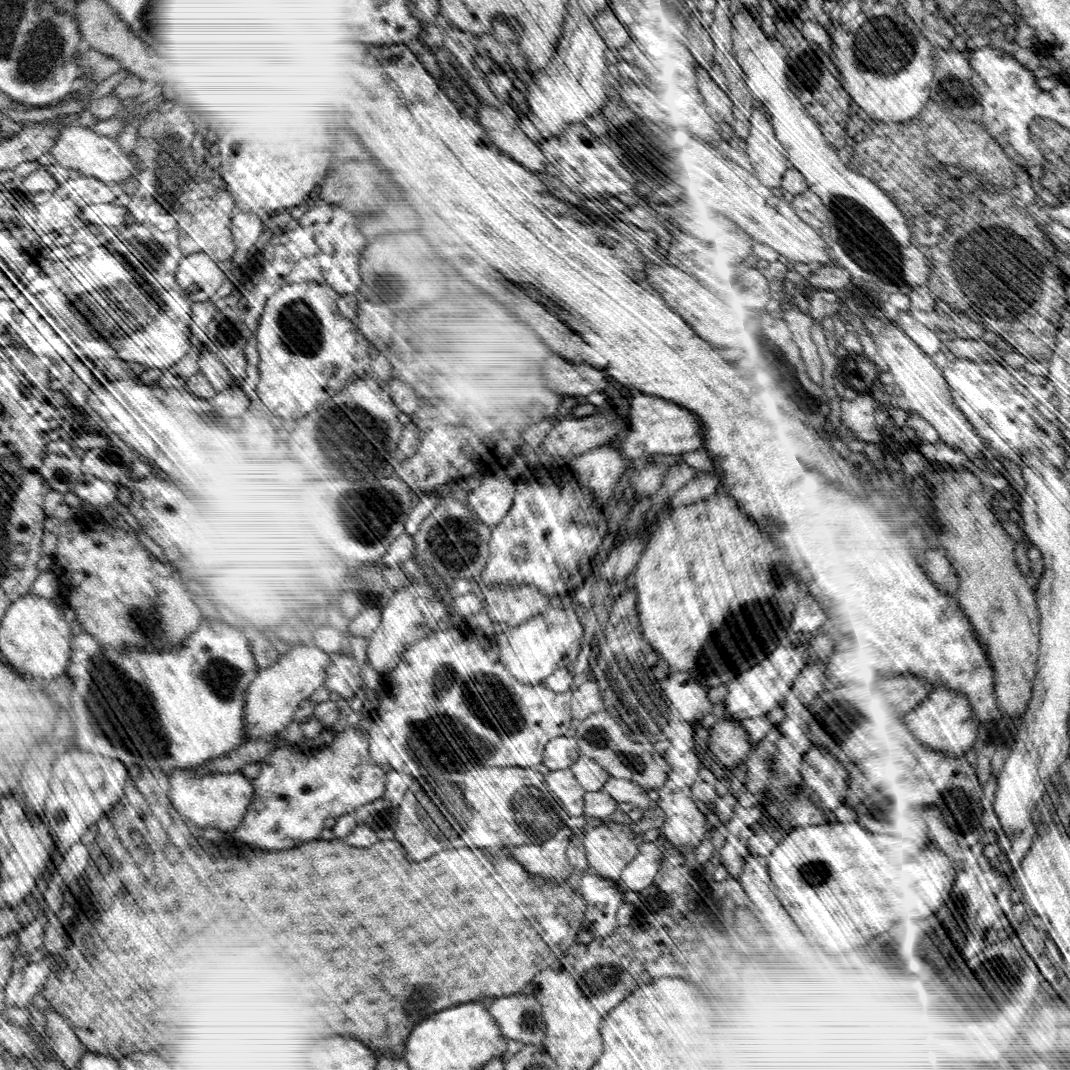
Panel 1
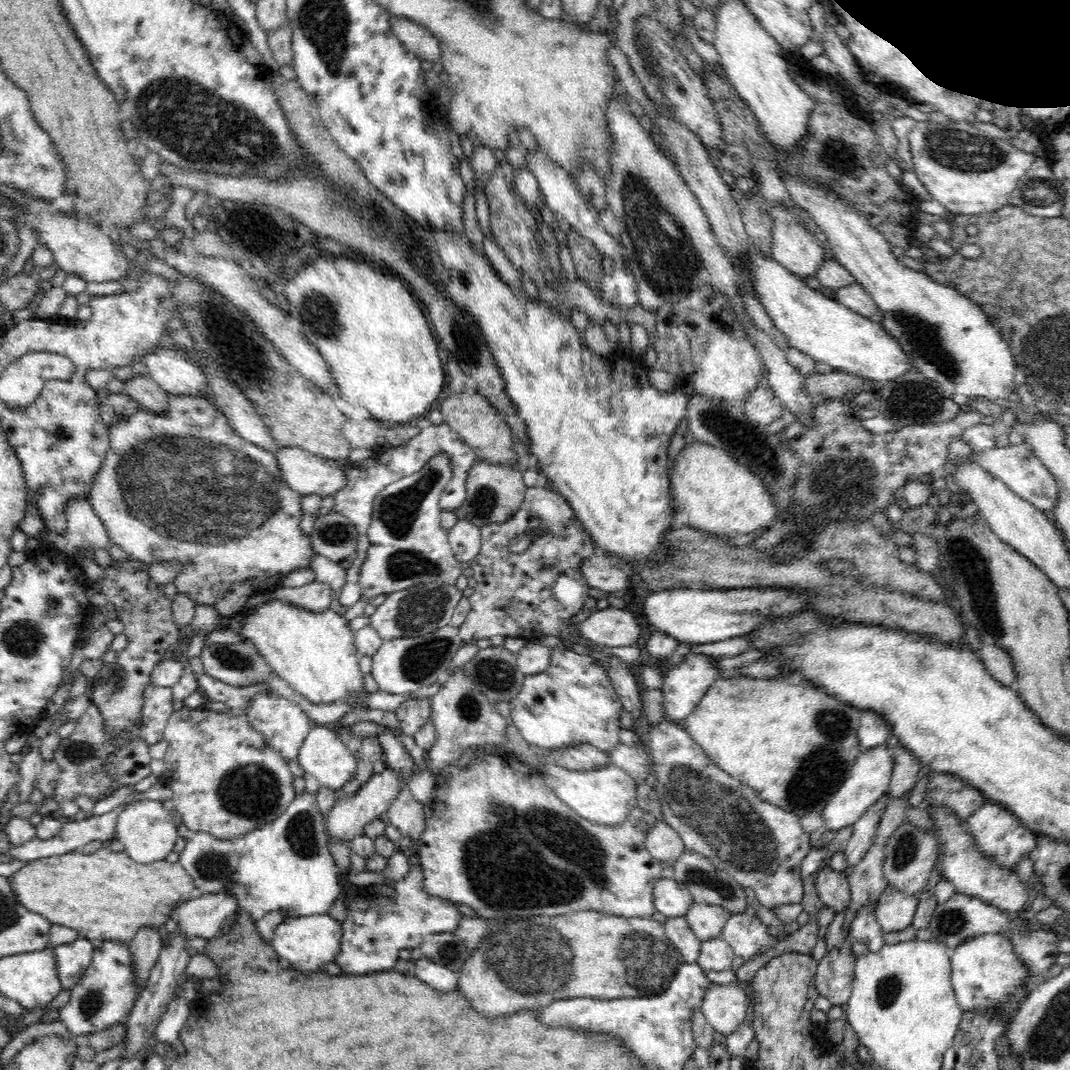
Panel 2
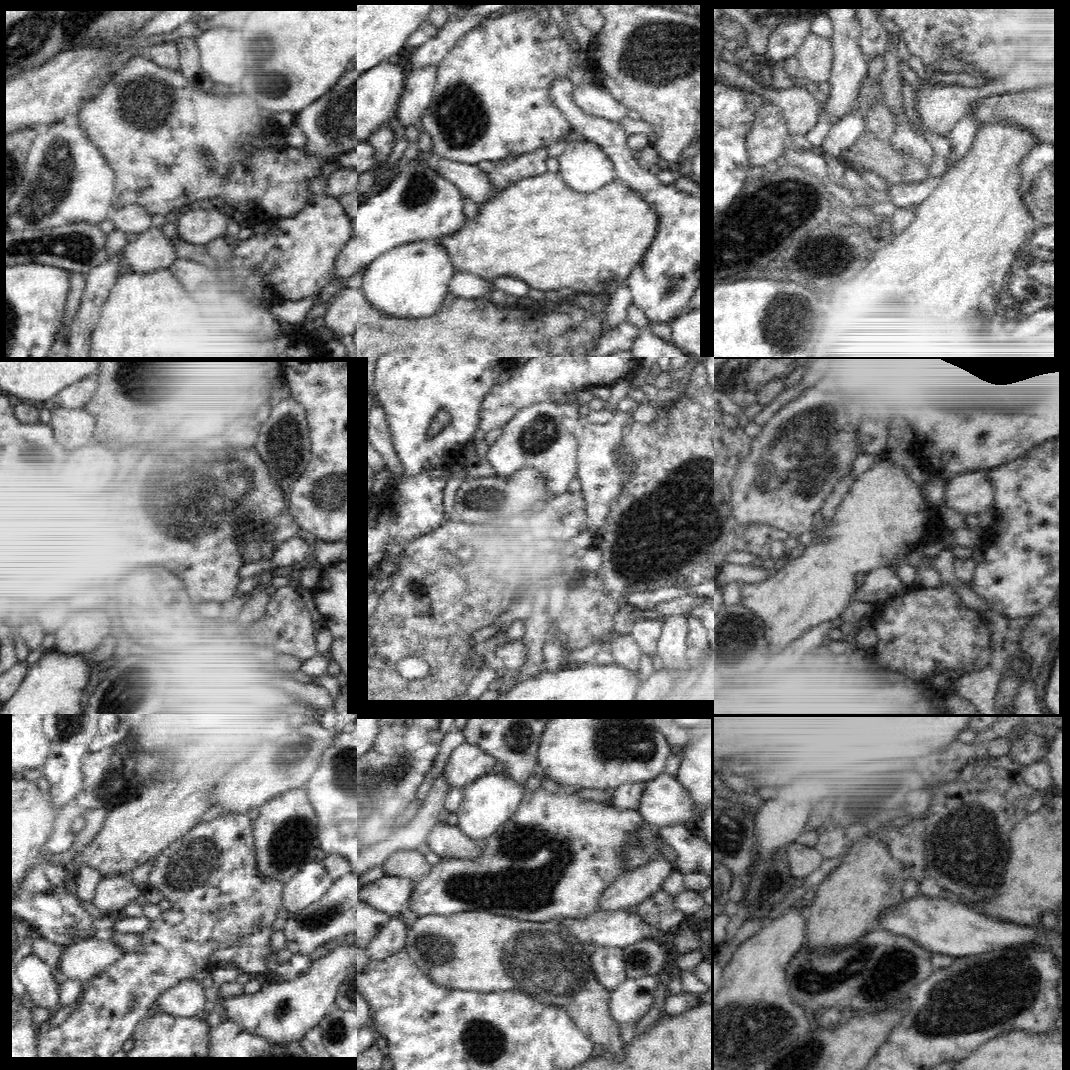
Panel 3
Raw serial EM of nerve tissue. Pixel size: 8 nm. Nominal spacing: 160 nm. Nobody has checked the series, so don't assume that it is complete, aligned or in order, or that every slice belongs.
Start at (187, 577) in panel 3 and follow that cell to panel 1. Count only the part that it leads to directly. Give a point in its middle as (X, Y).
(80, 310)

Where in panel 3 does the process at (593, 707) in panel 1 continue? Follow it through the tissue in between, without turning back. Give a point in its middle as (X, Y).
(448, 842)

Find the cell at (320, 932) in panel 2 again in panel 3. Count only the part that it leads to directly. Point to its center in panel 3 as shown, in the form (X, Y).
(412, 282)

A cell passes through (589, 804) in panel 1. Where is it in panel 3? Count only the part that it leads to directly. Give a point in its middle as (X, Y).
(355, 257)

